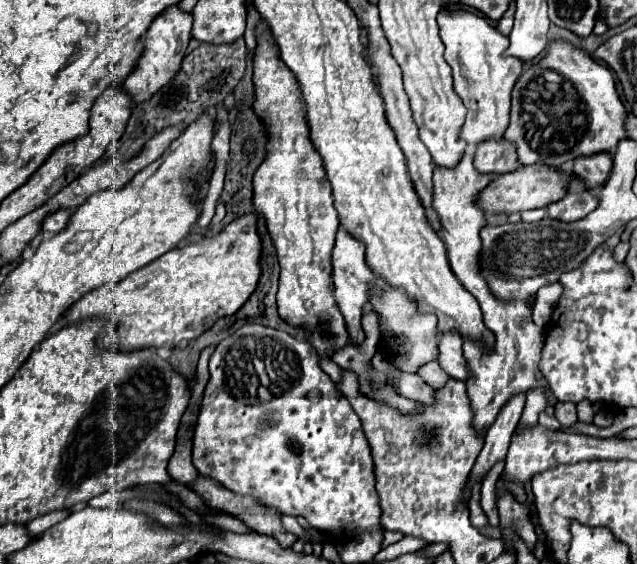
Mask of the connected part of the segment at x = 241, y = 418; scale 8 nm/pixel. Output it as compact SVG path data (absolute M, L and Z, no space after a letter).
M247 324L217 344L215 352L209 358L209 372L211 372L211 378L203 392L201 414L197 418L197 426L195 426L195 434L193 434L193 464L199 470L199 474L217 480L219 484L223 484L225 488L229 488L235 494L255 496L263 504L271 502L271 506L279 508L283 514L303 514L305 520L313 528L323 532L335 546L347 544L349 540L353 540L353 536L379 524L381 508L379 508L379 496L375 492L375 476L373 476L375 472L373 472L373 464L371 464L371 448L369 448L367 438L363 436L361 420L359 420L359 416L355 416L347 398L335 388L331 378L321 370L319 358L309 342L299 342L293 336L289 336L287 332L279 332L279 330L273 330L267 326Z

